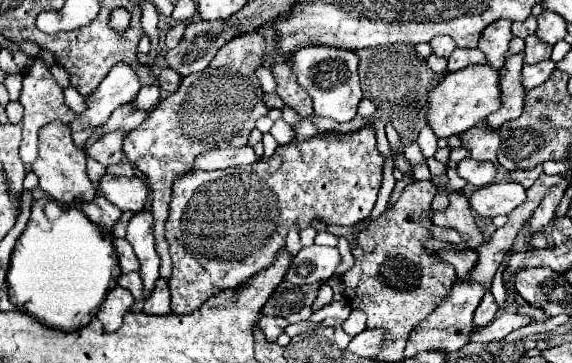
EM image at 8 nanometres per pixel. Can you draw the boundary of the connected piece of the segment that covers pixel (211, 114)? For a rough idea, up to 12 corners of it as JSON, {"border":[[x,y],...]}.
{"border":[[258,33],[234,37],[124,139],[148,179],[160,275],[172,183],[268,113]]}

